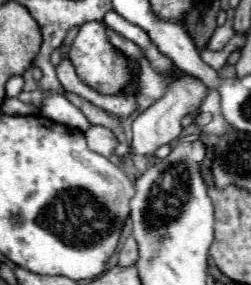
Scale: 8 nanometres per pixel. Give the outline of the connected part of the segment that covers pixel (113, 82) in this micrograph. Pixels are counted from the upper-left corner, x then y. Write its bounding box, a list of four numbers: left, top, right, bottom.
[70,22,132,94]

